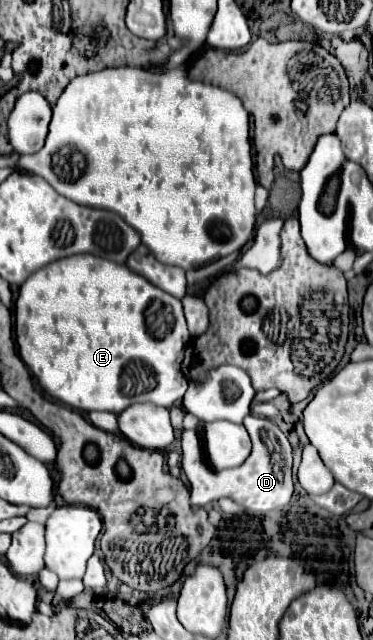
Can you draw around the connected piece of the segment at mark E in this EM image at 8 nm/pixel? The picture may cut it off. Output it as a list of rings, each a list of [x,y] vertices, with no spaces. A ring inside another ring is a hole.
[[[66,257],[66,261],[54,261],[54,265],[34,273],[20,287],[16,299],[16,343],[22,361],[50,397],[80,411],[110,411],[118,415],[126,407],[146,401],[172,407],[174,401],[184,397],[188,387],[180,367],[188,341],[186,319],[176,297],[150,285],[150,281],[126,265],[114,265],[114,261],[102,261],[102,257]],[[148,369],[150,383],[152,379],[156,381],[154,389],[148,383]]]

